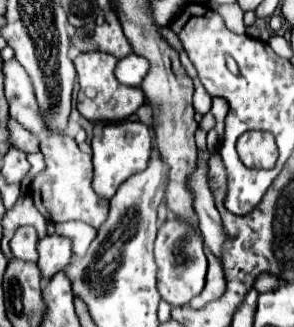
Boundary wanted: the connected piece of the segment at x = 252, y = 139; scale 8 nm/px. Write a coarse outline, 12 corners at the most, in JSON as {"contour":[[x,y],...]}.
{"contour":[[247,131],[237,141],[243,165],[271,169],[277,145],[271,133]]}

